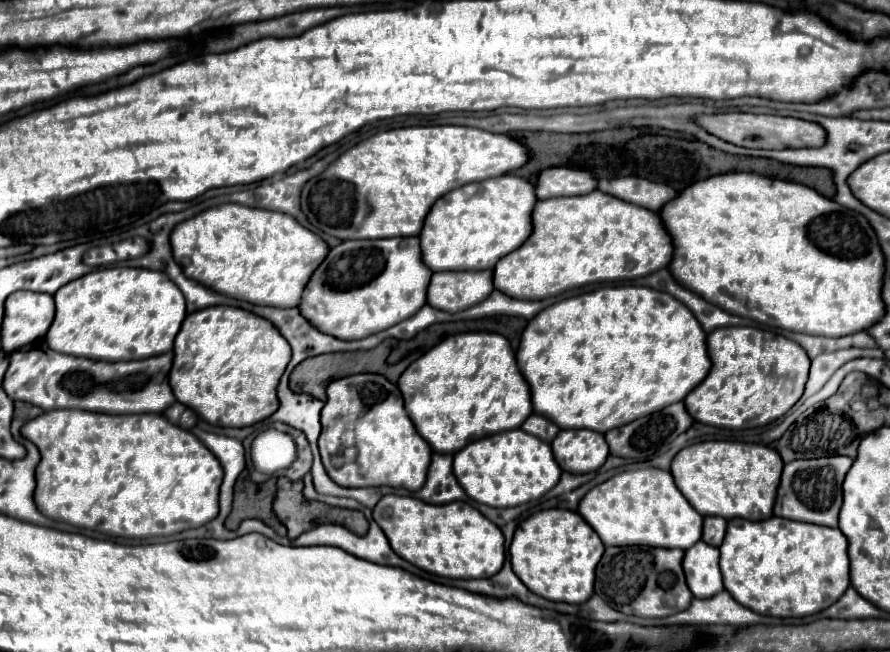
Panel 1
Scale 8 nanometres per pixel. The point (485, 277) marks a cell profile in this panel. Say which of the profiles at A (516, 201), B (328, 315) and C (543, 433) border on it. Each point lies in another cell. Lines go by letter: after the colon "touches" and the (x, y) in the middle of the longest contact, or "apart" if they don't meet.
A: touches (463, 270)
B: touches (426, 288)
C: apart

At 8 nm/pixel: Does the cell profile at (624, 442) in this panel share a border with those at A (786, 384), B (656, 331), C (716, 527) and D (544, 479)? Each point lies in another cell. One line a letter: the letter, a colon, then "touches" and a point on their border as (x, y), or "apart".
A: touches (688, 411)
B: touches (644, 415)
C: apart
D: apart

